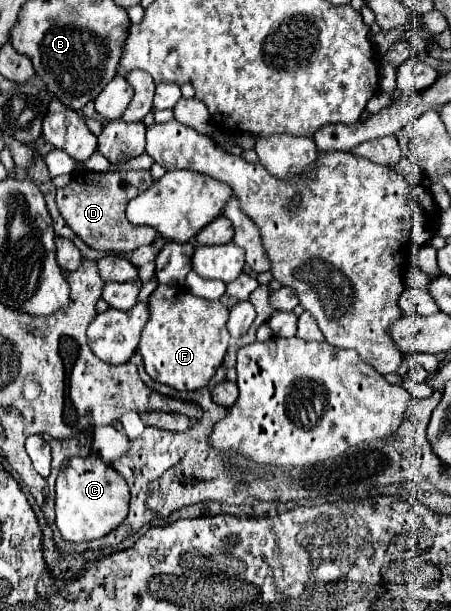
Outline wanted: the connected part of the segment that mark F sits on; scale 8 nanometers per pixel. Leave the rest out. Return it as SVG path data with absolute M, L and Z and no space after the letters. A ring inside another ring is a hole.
M159 285L149 297L151 319L141 331L139 353L145 371L153 381L165 383L177 391L195 391L209 383L229 347L227 315L229 309L221 301L203 301L187 293L185 287Z

